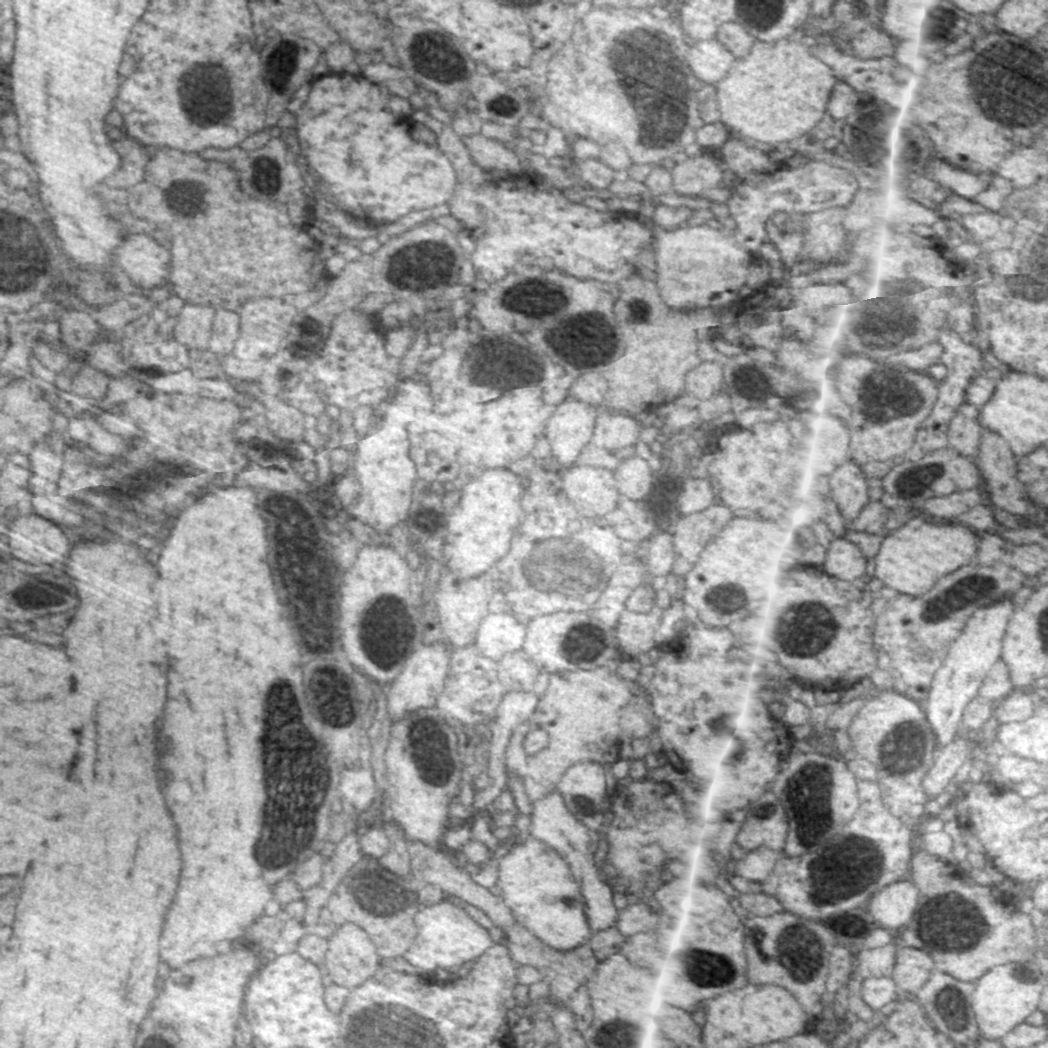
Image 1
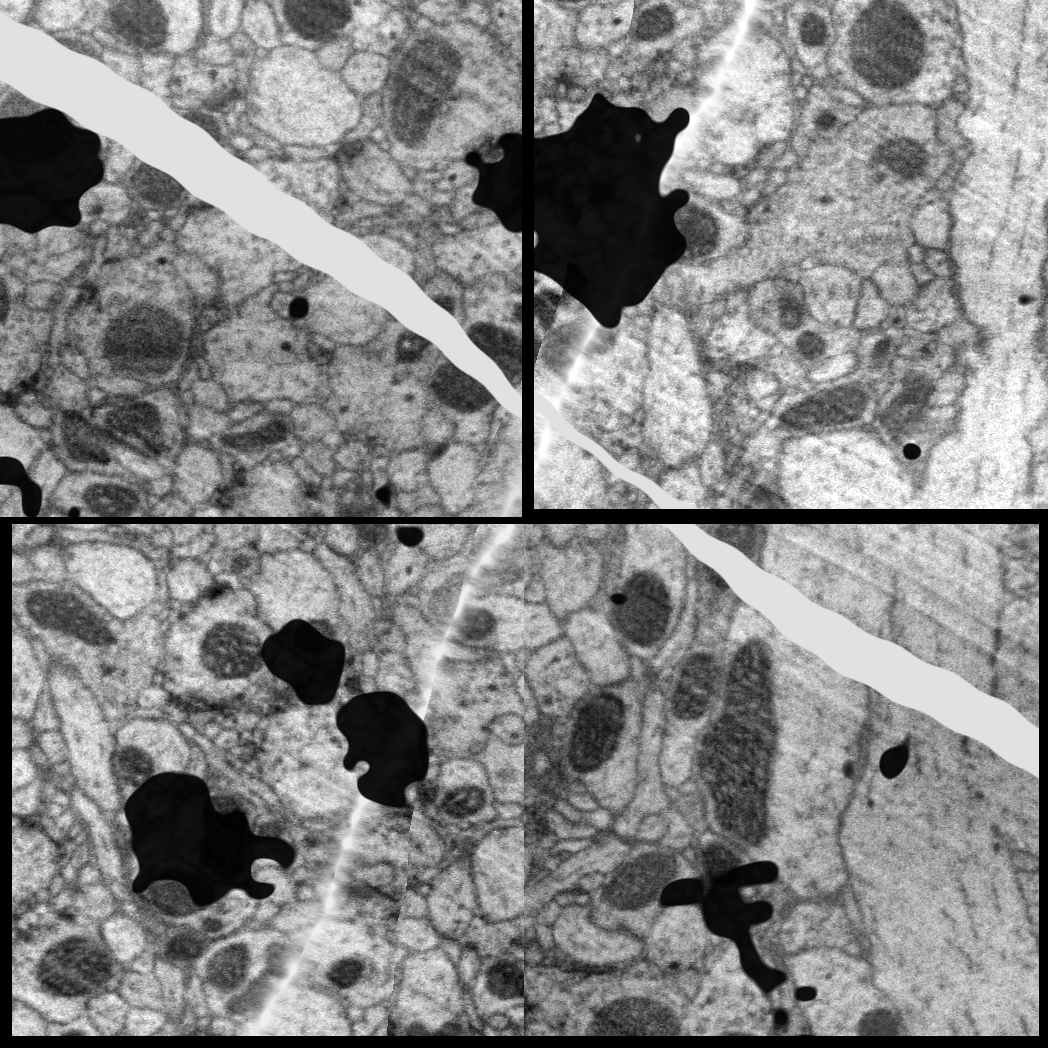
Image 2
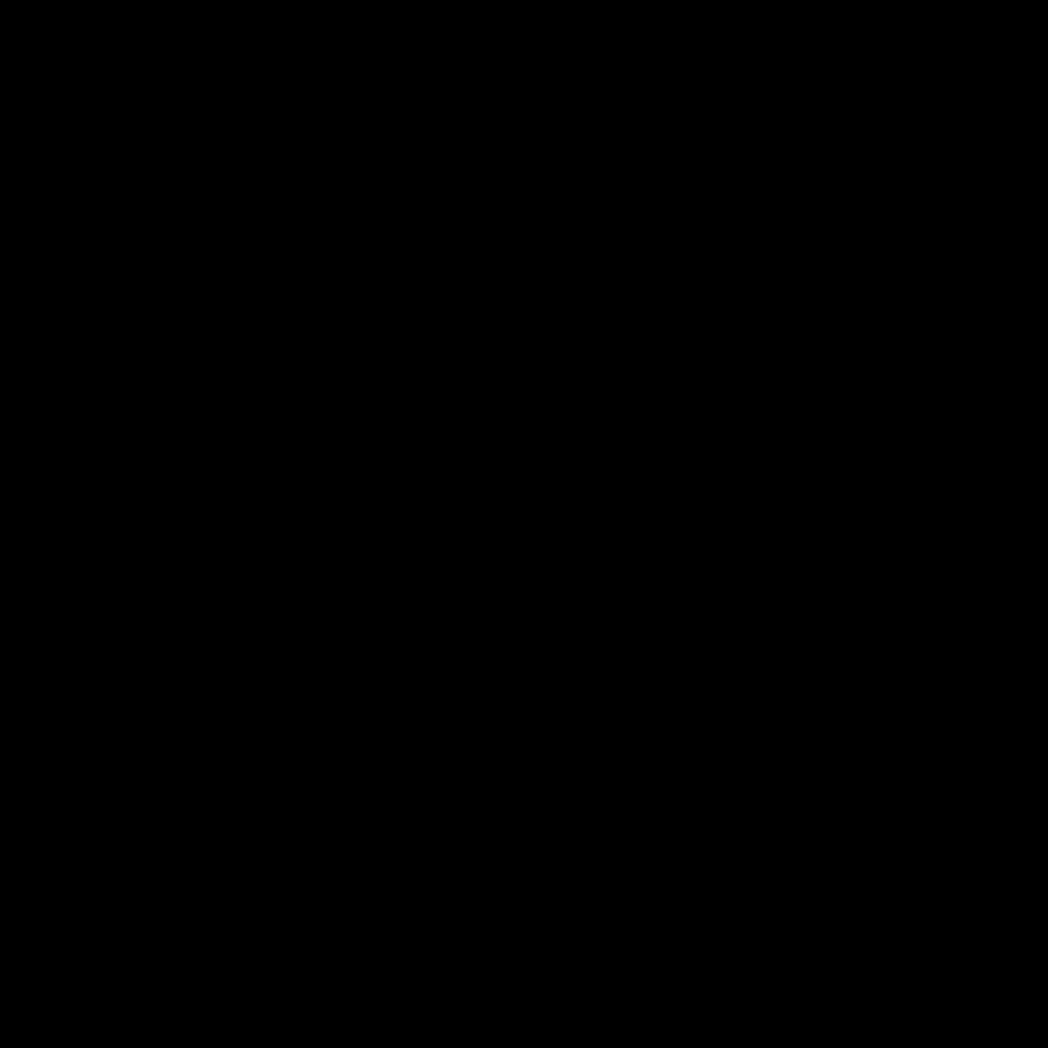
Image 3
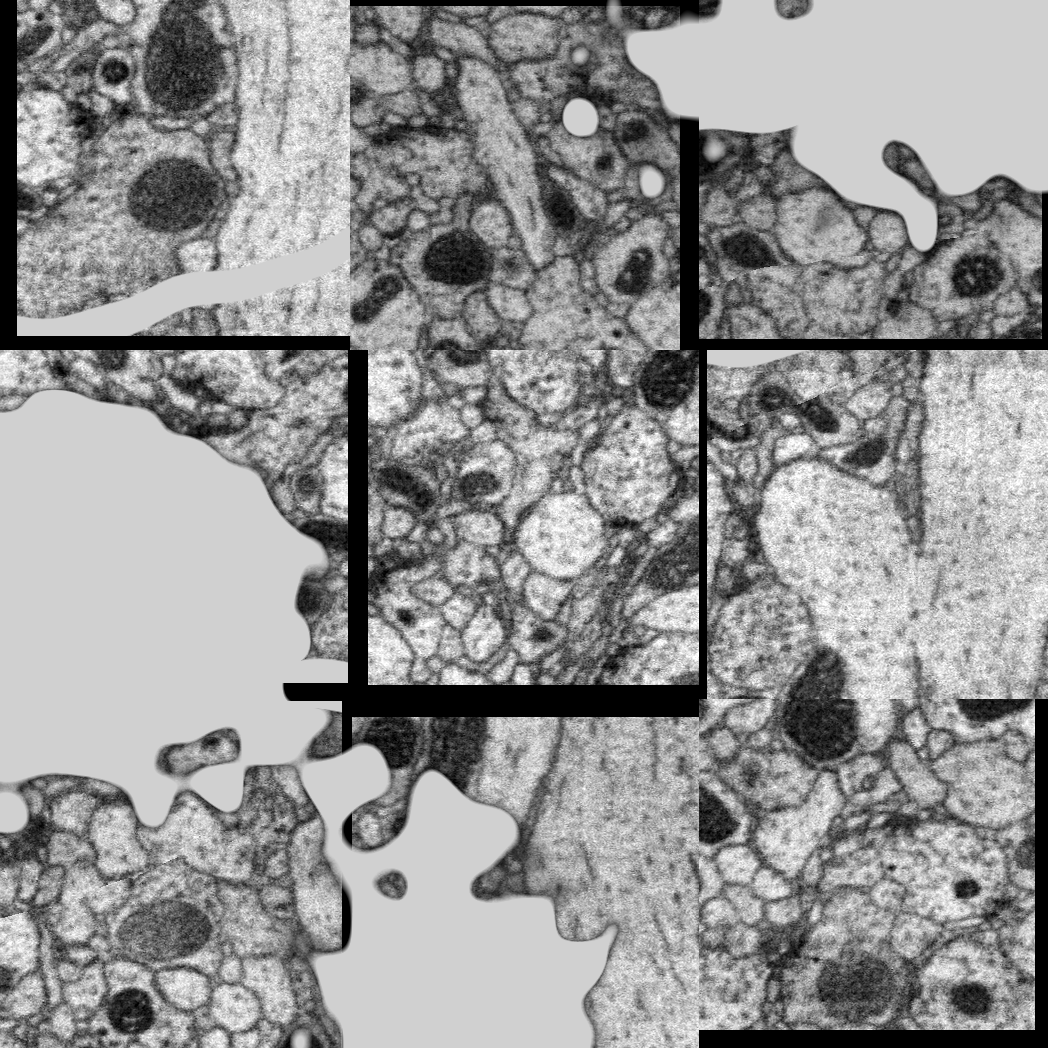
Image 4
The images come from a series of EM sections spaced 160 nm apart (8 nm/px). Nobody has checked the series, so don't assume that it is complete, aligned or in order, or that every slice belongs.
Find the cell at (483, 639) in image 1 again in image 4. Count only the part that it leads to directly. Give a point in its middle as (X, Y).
(233, 1007)

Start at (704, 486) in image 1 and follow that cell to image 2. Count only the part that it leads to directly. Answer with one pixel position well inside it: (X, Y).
(342, 535)

